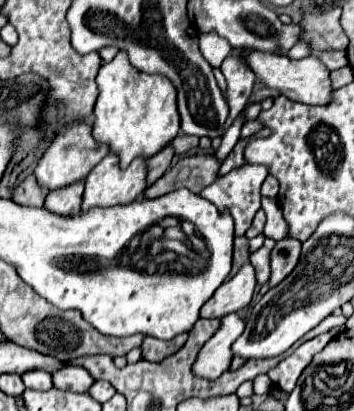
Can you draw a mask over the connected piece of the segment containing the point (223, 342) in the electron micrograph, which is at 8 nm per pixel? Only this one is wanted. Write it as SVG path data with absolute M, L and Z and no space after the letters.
M237 313L225 315L221 319L221 327L217 329L217 333L199 351L199 357L193 367L195 375L203 379L217 379L225 371L229 371L233 359L231 345L243 333L243 329L245 329L245 321L241 315Z

